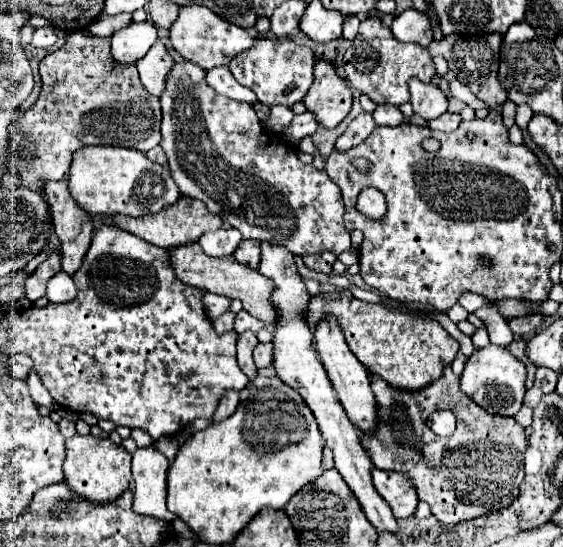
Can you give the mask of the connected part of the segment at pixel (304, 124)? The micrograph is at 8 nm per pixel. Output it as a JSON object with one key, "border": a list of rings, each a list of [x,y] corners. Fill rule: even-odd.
{"border":[[[304,112],[304,114],[300,114],[300,116],[294,116],[294,120],[290,122],[290,126],[288,126],[286,132],[284,132],[284,136],[286,136],[284,140],[286,140],[288,144],[296,146],[302,138],[312,136],[312,134],[316,132],[316,128],[318,128],[318,122],[316,122],[314,114],[310,116],[310,112]]]}

